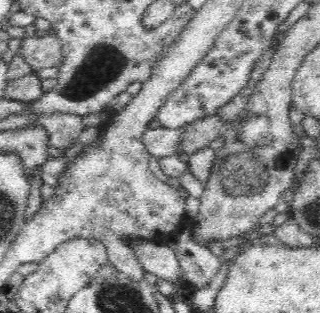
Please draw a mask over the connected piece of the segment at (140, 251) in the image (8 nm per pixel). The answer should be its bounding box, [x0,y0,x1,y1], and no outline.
[130,238,184,290]

